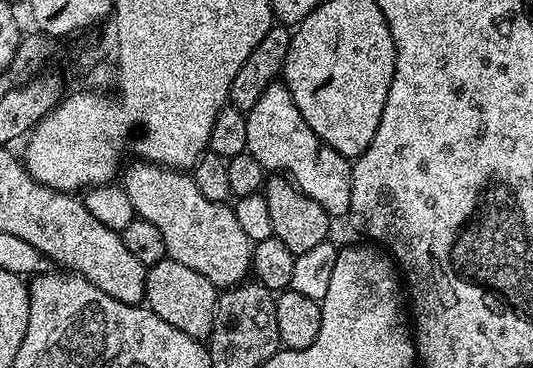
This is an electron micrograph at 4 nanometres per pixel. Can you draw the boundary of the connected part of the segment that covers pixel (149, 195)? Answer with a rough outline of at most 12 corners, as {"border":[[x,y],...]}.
{"border":[[136,161],[122,182],[169,259],[218,289],[254,244],[228,203],[180,169]]}

